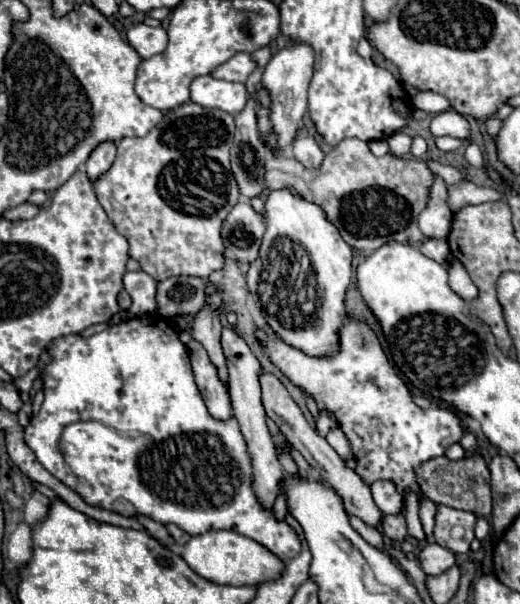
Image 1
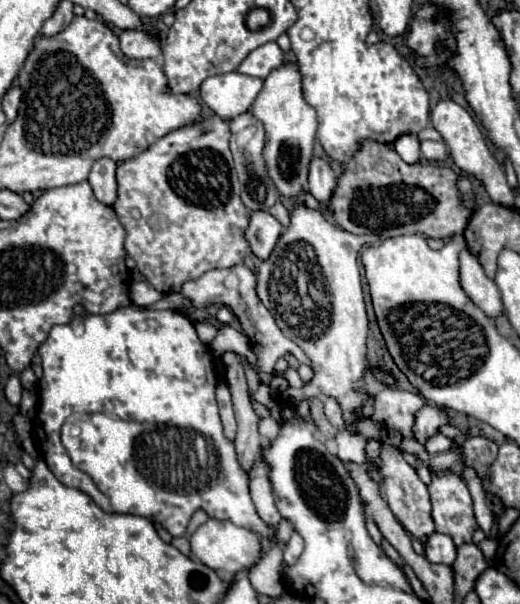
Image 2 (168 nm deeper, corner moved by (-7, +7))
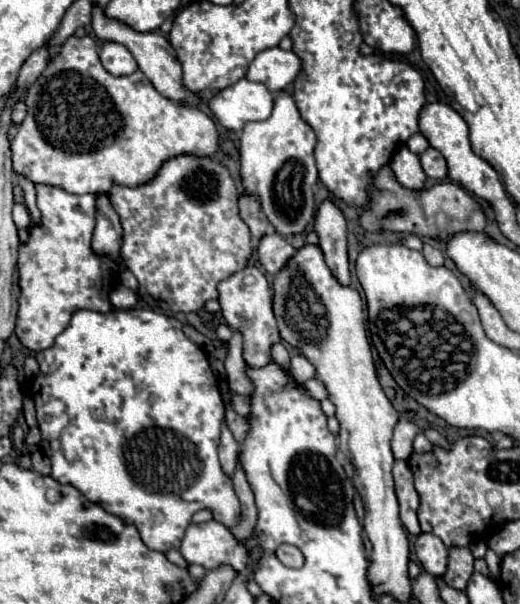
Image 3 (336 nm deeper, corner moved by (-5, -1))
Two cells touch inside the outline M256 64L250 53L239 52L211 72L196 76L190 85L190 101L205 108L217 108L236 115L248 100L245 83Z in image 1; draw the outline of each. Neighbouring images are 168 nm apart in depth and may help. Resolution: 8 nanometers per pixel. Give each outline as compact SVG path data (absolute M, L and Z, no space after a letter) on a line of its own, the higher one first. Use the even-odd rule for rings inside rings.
M239 52L230 60L226 60L211 72L213 78L228 80L229 82L247 83L247 78L254 72L256 64L250 53Z
M211 75L196 76L190 85L190 101L205 108L217 108L236 115L243 111L248 100L246 86L213 78Z

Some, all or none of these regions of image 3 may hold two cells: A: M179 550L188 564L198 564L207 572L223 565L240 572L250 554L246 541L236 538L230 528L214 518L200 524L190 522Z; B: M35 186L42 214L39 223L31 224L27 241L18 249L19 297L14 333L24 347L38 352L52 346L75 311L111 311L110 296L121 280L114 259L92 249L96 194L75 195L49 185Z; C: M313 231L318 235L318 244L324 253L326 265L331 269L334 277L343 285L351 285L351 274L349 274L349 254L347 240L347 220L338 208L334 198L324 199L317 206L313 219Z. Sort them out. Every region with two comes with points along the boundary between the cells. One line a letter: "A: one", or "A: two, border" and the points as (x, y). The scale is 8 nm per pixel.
A: one
B: one
C: one

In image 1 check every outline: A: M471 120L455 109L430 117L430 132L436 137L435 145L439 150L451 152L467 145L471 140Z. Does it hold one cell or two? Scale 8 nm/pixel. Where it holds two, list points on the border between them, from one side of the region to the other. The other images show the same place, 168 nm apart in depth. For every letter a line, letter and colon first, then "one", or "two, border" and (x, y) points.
A: two, border (436, 137), (450, 135), (469, 140)

